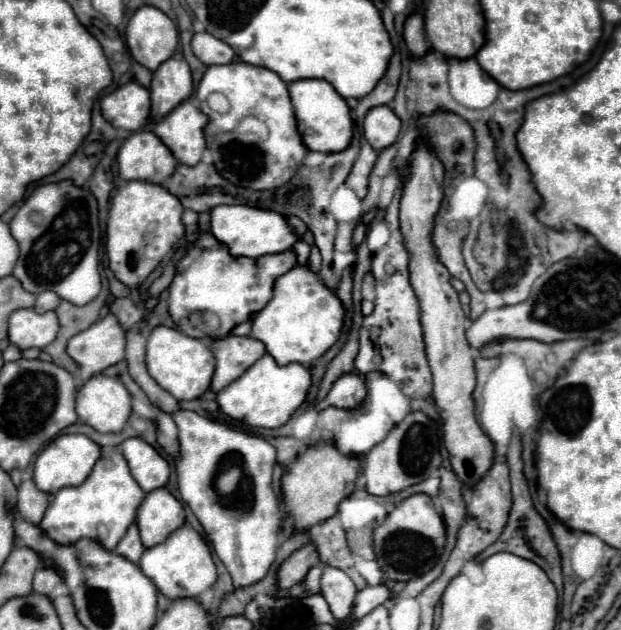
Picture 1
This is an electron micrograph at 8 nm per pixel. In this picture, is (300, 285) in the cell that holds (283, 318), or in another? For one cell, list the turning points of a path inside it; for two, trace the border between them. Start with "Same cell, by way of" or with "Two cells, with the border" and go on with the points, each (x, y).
Same cell, by way of (294, 301)

